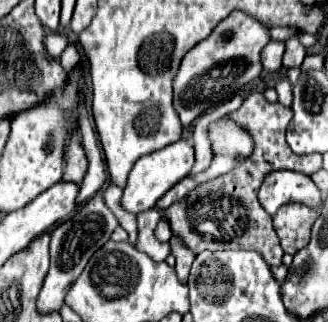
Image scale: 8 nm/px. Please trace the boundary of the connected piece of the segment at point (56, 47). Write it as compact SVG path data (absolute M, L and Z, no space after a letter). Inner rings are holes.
M49 32L49 34L45 34L45 38L43 38L43 46L45 46L45 50L47 50L47 54L51 56L51 58L59 58L59 54L63 52L63 48L67 46L67 38L65 36L61 36L61 34L57 34L57 32Z

